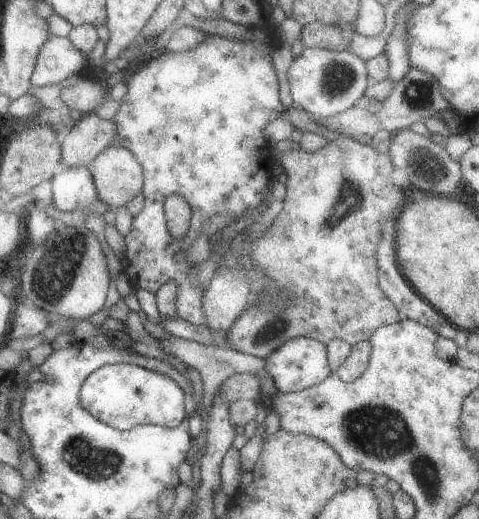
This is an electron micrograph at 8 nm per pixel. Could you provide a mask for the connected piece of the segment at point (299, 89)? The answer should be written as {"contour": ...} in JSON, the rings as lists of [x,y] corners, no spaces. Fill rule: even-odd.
{"contour":[[[304,47],[302,53],[292,59],[286,71],[286,81],[293,104],[316,117],[334,117],[354,105],[361,104],[370,85],[366,62],[360,57],[348,50],[330,51],[318,47]]]}

